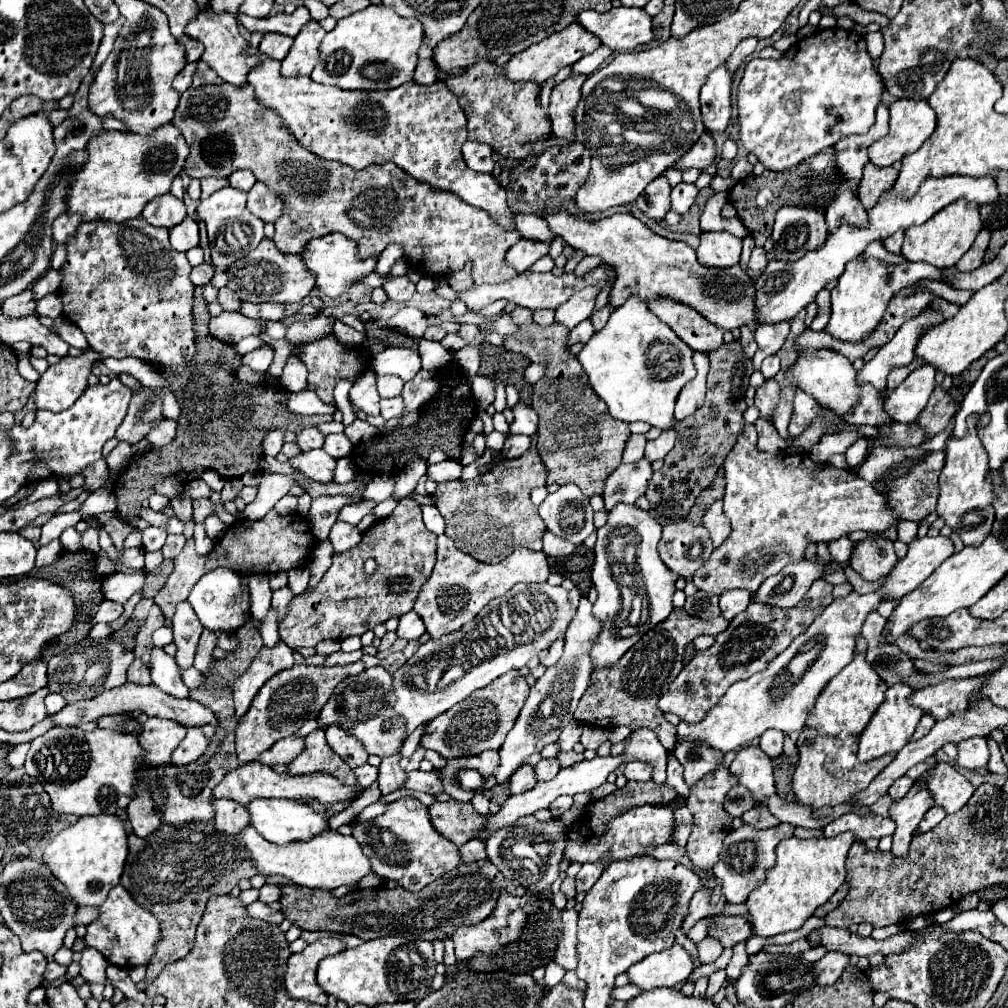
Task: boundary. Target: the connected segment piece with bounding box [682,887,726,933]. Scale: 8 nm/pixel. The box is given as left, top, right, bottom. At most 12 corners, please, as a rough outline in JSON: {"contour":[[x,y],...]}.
{"contour":[[700,887],[690,899],[682,931],[700,917],[720,913],[726,897],[718,889]]}

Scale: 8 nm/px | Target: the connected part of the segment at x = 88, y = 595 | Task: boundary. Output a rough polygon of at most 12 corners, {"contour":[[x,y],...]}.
{"contour":[[64,551],[56,563],[28,575],[72,593],[76,627],[90,625],[104,579],[96,555]]}

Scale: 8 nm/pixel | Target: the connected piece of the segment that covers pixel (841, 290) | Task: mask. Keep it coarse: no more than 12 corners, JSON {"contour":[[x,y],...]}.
{"contour":[[856,257],[832,289],[828,333],[864,339],[892,295],[946,281],[928,263]]}

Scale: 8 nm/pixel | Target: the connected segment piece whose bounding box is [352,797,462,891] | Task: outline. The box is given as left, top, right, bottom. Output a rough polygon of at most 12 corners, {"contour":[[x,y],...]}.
{"contour":[[418,799],[354,825],[370,867],[408,891],[462,863]]}

